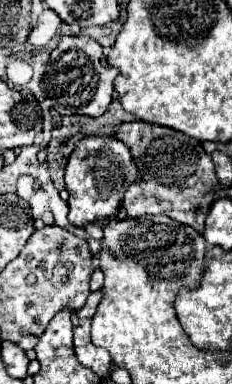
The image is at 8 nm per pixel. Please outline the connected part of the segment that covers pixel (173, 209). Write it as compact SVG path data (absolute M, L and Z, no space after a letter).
M146 121L120 123L114 129L114 139L124 141L130 149L136 167L140 171L140 181L130 183L122 207L126 209L130 219L138 219L142 215L158 215L164 213L170 219L194 227L198 233L204 231L204 219L212 205L212 197L206 195L216 185L214 163L210 155L204 153L202 145L170 127L150 125Z

